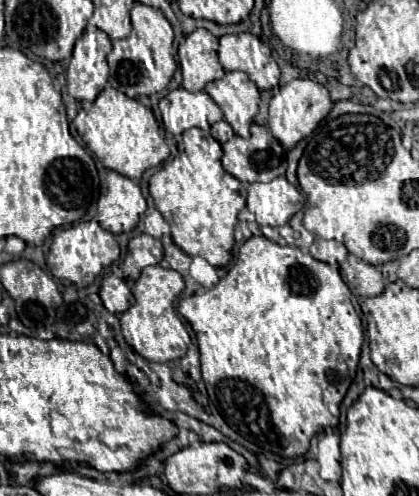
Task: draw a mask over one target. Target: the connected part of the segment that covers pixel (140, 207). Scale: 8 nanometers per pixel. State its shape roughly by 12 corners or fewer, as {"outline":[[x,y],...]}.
{"outline":[[109,172],[97,222],[111,234],[131,232],[147,210],[141,188]]}

